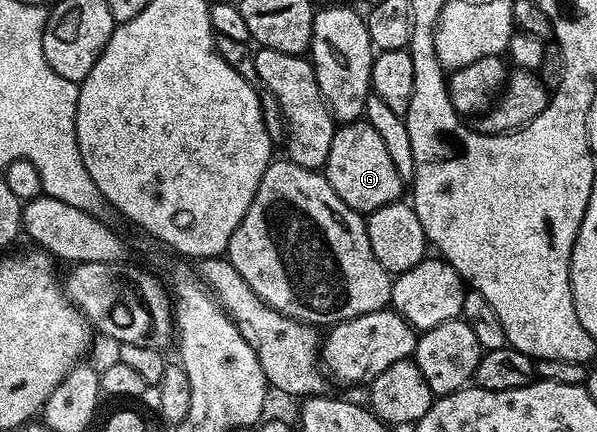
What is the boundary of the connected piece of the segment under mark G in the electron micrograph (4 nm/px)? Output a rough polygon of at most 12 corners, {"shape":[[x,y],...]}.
{"shape":[[367,121],[341,126],[326,176],[361,213],[401,198],[405,180]]}

